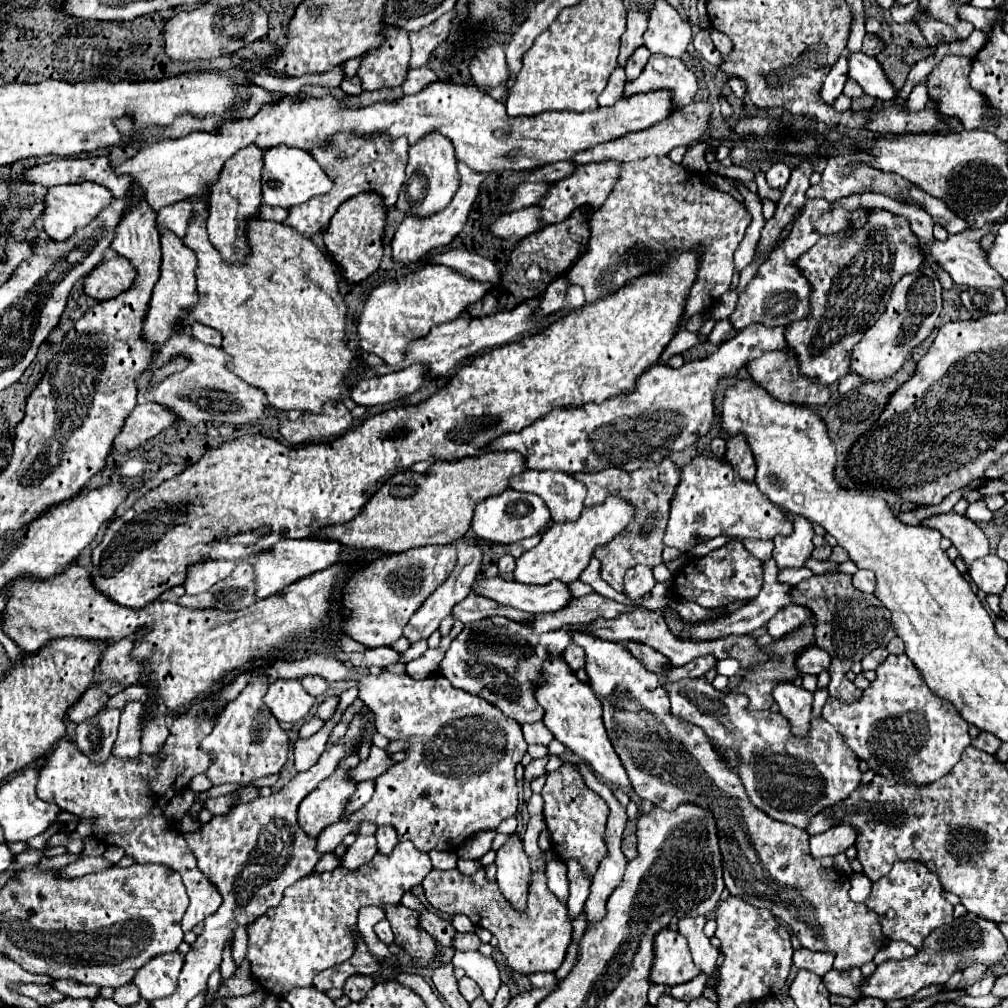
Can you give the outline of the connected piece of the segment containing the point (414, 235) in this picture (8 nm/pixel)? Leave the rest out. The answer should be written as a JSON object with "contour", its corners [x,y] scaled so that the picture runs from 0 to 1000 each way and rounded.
{"contour":[[[454,162],[454,172],[456,172],[456,186],[454,186],[452,193],[448,195],[448,201],[444,201],[444,205],[440,205],[440,209],[435,209],[433,213],[427,213],[425,217],[409,217],[409,213],[403,213],[401,219],[395,223],[395,227],[391,231],[391,237],[389,237],[389,253],[391,253],[391,259],[395,263],[407,265],[407,263],[415,261],[429,247],[442,245],[458,229],[458,225],[464,217],[466,205],[468,205],[468,201],[474,193],[474,188],[484,174],[482,172],[472,172],[460,162]]]}

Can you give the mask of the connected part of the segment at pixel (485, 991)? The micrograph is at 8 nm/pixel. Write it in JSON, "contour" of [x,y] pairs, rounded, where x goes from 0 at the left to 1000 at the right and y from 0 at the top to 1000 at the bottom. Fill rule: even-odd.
{"contour":[[[452,943],[448,955],[450,955],[450,959],[458,959],[462,963],[462,967],[476,977],[478,989],[484,995],[490,993],[492,983],[496,981],[498,973],[496,973],[496,965],[494,965],[494,959],[488,949],[480,949],[474,943],[462,943],[462,945]]]}

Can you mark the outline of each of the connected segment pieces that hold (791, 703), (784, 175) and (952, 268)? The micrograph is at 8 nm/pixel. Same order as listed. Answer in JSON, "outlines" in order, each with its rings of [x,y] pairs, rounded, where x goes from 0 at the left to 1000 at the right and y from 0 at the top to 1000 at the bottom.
{"outlines":[[[[774,678],[768,684],[768,695],[774,701],[774,709],[778,709],[786,721],[788,729],[800,729],[804,725],[804,703],[806,703],[806,688],[788,678]]],[[[768,162],[762,170],[760,170],[760,180],[764,186],[768,188],[778,188],[780,182],[784,178],[784,168],[780,162]]],[[[990,218],[981,220],[976,225],[966,227],[966,229],[956,229],[956,231],[950,231],[950,233],[942,233],[938,239],[927,239],[925,241],[925,255],[942,271],[942,275],[946,277],[948,283],[970,285],[970,287],[994,287],[998,283],[998,279],[976,257],[976,247],[970,241],[970,237],[982,231],[985,222],[988,220]]]]}

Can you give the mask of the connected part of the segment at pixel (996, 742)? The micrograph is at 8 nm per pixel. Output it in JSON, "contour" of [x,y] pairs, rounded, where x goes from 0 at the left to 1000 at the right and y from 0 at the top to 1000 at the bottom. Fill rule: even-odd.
{"contour":[[[972,727],[972,729],[964,735],[964,739],[966,739],[968,743],[972,743],[972,745],[978,745],[978,747],[986,749],[986,747],[990,745],[990,741],[992,741],[992,733],[988,733],[988,731],[982,729],[982,727]]]}

